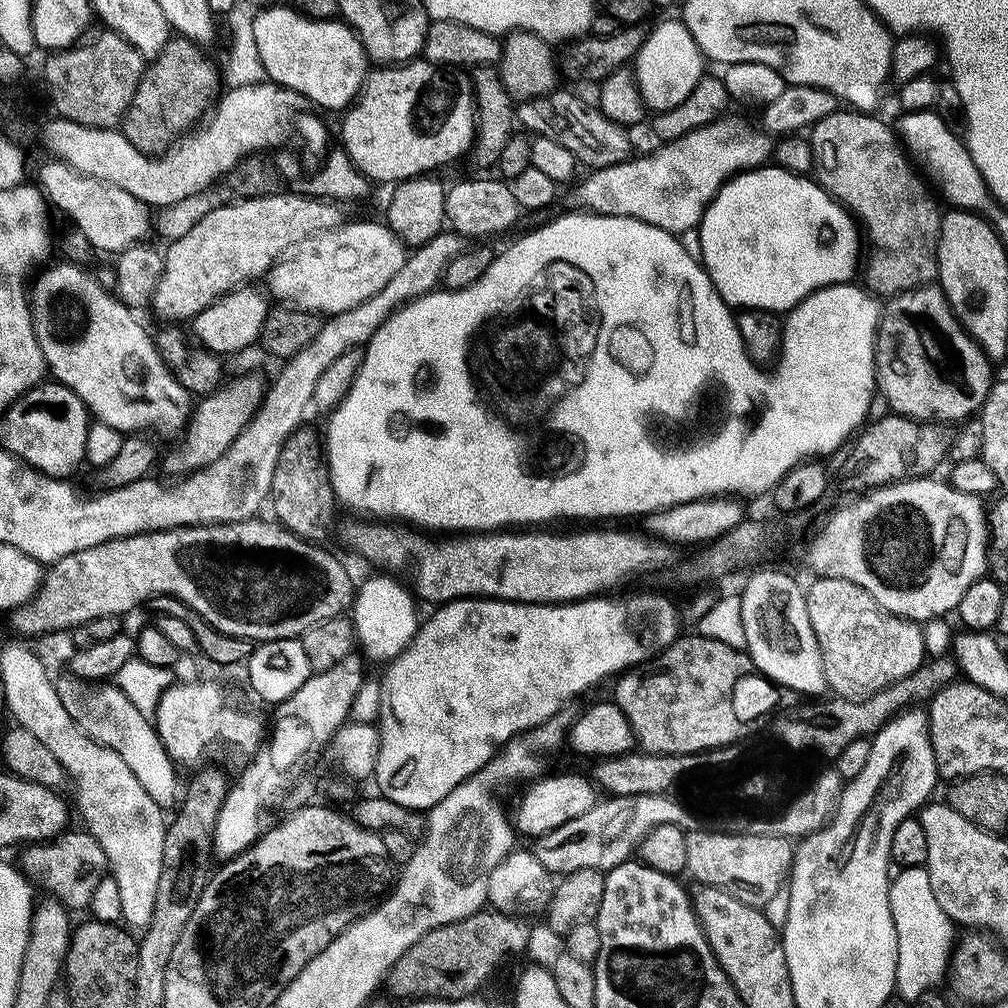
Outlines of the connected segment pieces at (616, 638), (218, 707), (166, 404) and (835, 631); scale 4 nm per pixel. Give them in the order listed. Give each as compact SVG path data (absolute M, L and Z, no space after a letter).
M632 592L629 596L612 596L614 594L597 594L582 600L573 600L563 604L515 604L513 600L489 600L487 598L469 598L466 600L449 600L435 609L436 612L428 621L416 629L416 636L387 665L381 686L381 712L378 719L380 730L380 749L374 773L374 781L379 795L417 810L427 810L442 802L450 790L454 790L462 781L468 780L487 766L493 756L506 744L526 732L531 732L539 724L553 719L563 704L571 702L575 696L583 694L587 688L600 684L603 680L611 681L617 674L623 674L645 660L657 656L663 648L668 648L681 635L681 613L664 596L656 592Z
M192 680L189 684L173 683L164 693L154 713L154 725L165 750L177 765L195 769L203 765L215 744L233 744L247 754L255 753L266 736L266 724L256 712L239 708L228 692L212 680Z
M61 263L53 268L45 267L35 277L36 285L33 283L30 288L34 334L38 338L38 346L42 346L47 371L51 375L53 372L56 375L53 377L59 383L74 390L74 394L82 398L89 413L97 421L120 433L140 434L148 430L144 428L153 428L156 432L179 433L190 419L188 392L184 389L187 387L164 365L150 332L132 317L135 316L133 309L123 304L109 289L108 293L91 276L91 271L79 264Z
M829 576L813 581L806 588L806 610L824 659L827 687L837 697L864 700L925 663L924 629L917 621L890 614L854 582Z

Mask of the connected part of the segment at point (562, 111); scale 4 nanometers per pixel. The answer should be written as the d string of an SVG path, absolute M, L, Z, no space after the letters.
M557 90L544 96L533 96L531 100L521 100L515 105L515 123L525 128L532 136L550 138L570 150L574 158L585 169L605 168L622 163L633 155L629 129L618 122L610 122L595 103L587 104L580 96L572 92Z

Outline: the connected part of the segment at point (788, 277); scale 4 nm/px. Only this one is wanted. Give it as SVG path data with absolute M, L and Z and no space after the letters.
M775 166L739 172L724 183L708 203L698 225L699 232L698 256L704 270L725 304L736 310L788 314L784 312L790 311L795 304L803 305L806 297L819 288L830 288L832 284L847 285L855 272L857 275L862 260L862 232L852 213L821 188L815 179L795 176Z

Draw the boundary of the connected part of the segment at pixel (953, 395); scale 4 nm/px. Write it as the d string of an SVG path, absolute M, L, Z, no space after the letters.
M939 283L899 292L883 305L876 334L876 387L895 415L925 422L963 422L975 417L993 386L992 368L993 361L964 329Z

